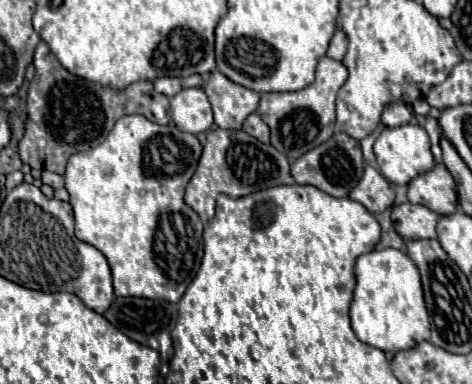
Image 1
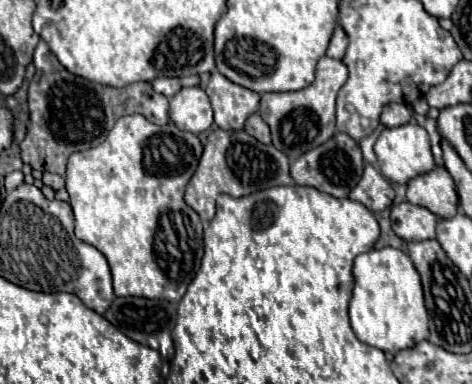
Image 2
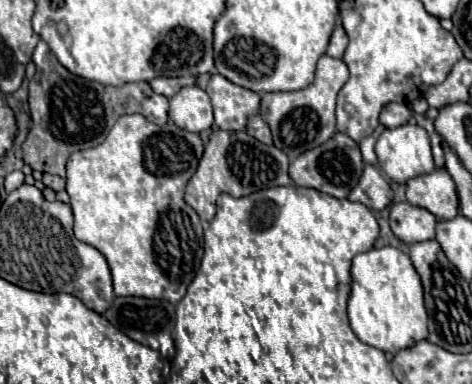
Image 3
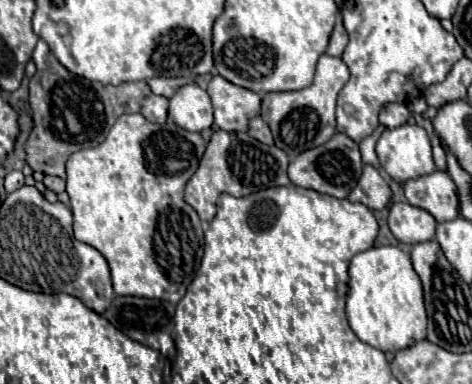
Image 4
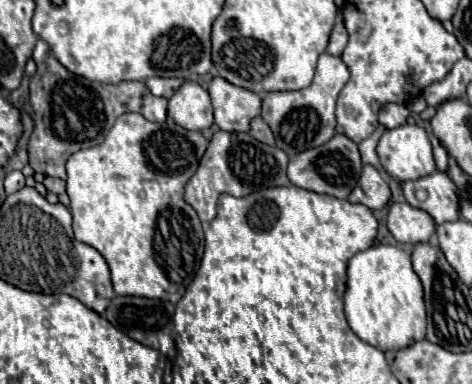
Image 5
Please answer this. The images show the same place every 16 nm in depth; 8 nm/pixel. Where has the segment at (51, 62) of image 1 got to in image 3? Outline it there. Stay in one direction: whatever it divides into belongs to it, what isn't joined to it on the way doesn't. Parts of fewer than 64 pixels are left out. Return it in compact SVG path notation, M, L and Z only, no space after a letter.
M44 40L38 42L34 50L36 74L30 80L30 112L32 128L24 142L24 162L32 170L48 172L56 176L66 176L66 160L72 152L82 148L94 148L104 142L108 130L122 114L142 114L154 124L164 124L168 120L168 98L152 92L148 82L128 82L124 86L104 86L80 76L72 76L50 52Z

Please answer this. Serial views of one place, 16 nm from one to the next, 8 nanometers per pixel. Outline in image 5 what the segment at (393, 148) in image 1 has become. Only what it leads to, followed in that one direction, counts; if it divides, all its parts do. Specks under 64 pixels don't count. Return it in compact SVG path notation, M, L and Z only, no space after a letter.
M402 124L386 130L376 148L384 170L400 180L418 180L436 172L430 138L424 128L416 124Z

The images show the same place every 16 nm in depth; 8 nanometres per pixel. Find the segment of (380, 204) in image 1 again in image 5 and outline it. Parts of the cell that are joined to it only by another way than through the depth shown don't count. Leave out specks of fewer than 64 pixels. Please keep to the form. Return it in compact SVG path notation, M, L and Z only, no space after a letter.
M364 166L362 176L358 180L358 186L348 196L352 204L364 204L370 210L380 210L390 200L390 188L384 176L374 166Z

